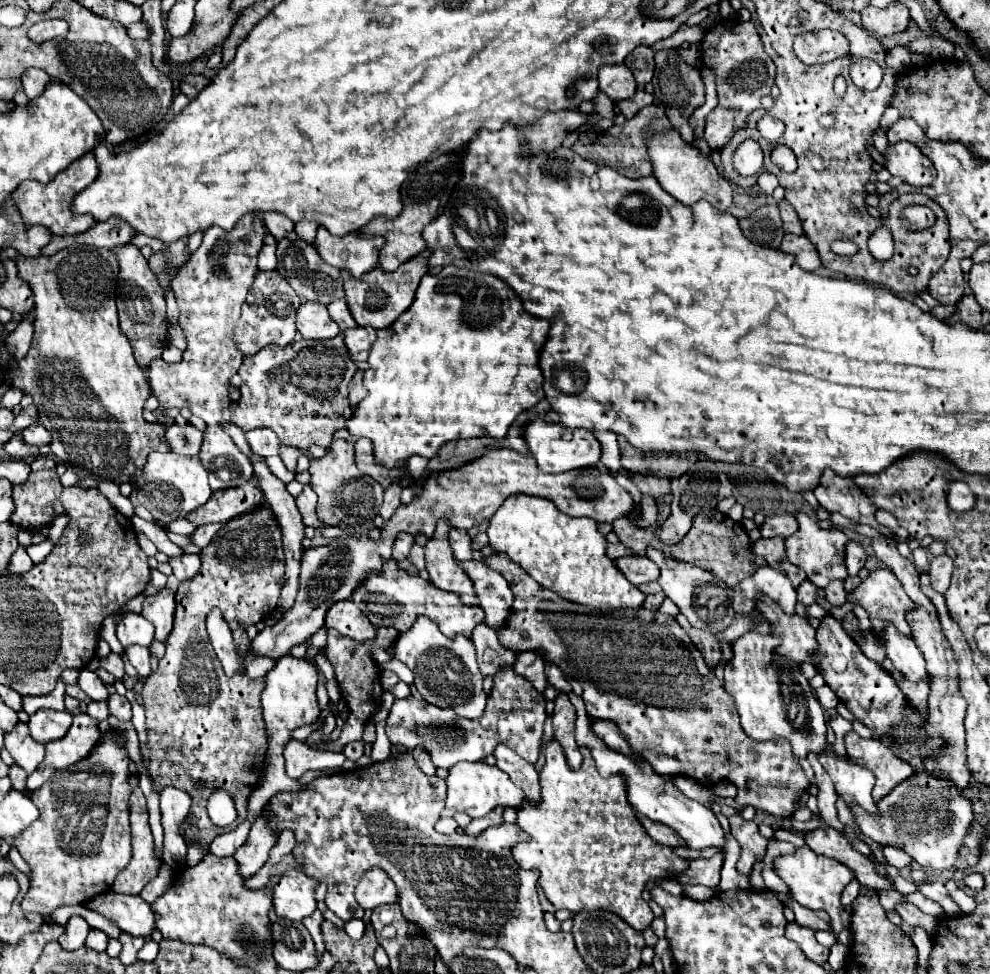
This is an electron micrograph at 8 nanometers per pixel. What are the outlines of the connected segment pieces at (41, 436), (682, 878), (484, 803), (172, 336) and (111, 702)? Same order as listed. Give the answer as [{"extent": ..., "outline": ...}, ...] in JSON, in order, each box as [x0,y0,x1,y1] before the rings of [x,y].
[{"extent":[21,424,51,446],"outline":[[[33,424],[33,426],[25,428],[21,432],[21,436],[23,436],[23,442],[29,446],[43,446],[43,444],[51,442],[51,434],[41,424]]]},{"extent":[677,852,723,888],"outline":[[[717,852],[713,858],[699,858],[691,860],[687,870],[677,876],[677,882],[681,884],[703,884],[709,888],[715,888],[719,884],[719,872],[723,864],[723,854]]]},{"extent":[445,762,525,818],"outline":[[[459,762],[449,768],[447,796],[445,796],[445,806],[449,810],[459,810],[469,814],[471,818],[479,818],[485,816],[497,804],[517,806],[523,798],[525,798],[523,792],[519,792],[519,788],[511,782],[511,778],[497,766],[489,766],[485,762]]]},{"extent":[169,324,185,350],"outline":[[[179,324],[169,326],[169,342],[171,342],[175,348],[179,348],[179,350],[185,348],[185,338],[183,338],[183,332],[181,332],[181,326],[179,326]]]},{"extent":[107,694,131,722],"outline":[[[111,694],[111,696],[107,698],[107,706],[109,706],[109,712],[111,712],[115,718],[119,718],[119,720],[123,720],[123,722],[131,720],[131,704],[129,704],[129,700],[127,700],[125,696]]]}]

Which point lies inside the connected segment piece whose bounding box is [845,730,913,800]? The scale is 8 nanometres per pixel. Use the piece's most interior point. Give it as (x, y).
(873, 753)

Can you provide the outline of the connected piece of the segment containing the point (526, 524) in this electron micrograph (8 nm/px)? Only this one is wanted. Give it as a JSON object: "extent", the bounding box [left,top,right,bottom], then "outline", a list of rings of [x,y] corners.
{"extent":[487,494,645,614],"outline":[[[529,494],[509,496],[501,504],[501,508],[495,512],[495,516],[491,518],[489,528],[487,528],[487,536],[489,536],[489,546],[495,552],[505,552],[507,556],[511,556],[513,562],[517,562],[543,588],[557,592],[565,600],[587,604],[597,614],[609,614],[611,610],[623,608],[623,606],[635,608],[635,606],[641,606],[643,600],[645,600],[645,594],[639,588],[635,588],[623,576],[623,572],[619,572],[619,568],[615,568],[615,562],[607,556],[607,544],[609,542],[599,532],[597,522],[591,520],[591,518],[567,516],[567,514],[559,512],[559,508],[555,508],[555,504],[547,498],[529,496]]]}

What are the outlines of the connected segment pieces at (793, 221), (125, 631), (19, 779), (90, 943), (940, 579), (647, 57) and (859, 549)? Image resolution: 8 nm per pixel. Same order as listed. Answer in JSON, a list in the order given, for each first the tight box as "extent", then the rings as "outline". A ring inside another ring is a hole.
[{"extent":[779,200,803,234],"outline":[[[781,200],[781,202],[779,202],[779,210],[781,210],[781,218],[783,218],[783,228],[785,228],[785,232],[803,234],[801,222],[799,222],[797,214],[793,212],[793,208],[791,208],[791,204],[789,204],[787,200]]]},{"extent":[117,612,153,646],"outline":[[[121,612],[117,622],[117,638],[123,646],[141,644],[149,646],[153,642],[153,624],[135,612]]]},{"extent":[9,764,27,792],"outline":[[[11,764],[11,766],[9,766],[9,778],[11,778],[11,784],[13,784],[13,788],[15,788],[15,790],[25,792],[27,774],[23,772],[23,768],[19,768],[17,764]]]},{"extent":[85,930,109,952],"outline":[[[91,930],[89,936],[87,936],[85,946],[91,948],[91,950],[97,950],[97,952],[105,952],[107,940],[109,940],[109,936],[107,936],[105,932],[101,932],[101,930]]]},{"extent":[929,554,953,594],"outline":[[[947,554],[931,560],[929,576],[931,576],[931,584],[937,592],[945,594],[945,590],[949,588],[949,582],[951,582],[951,572],[953,572],[953,560]]]},{"extent":[623,46,655,84],"outline":[[[639,46],[635,48],[623,62],[635,76],[637,84],[647,84],[651,82],[653,78],[653,68],[655,68],[655,62],[653,62],[653,50],[647,48],[647,46]]]},{"extent":[845,542,867,576],"outline":[[[847,542],[847,546],[845,546],[845,566],[847,566],[848,576],[857,576],[859,570],[863,568],[865,560],[867,560],[865,548],[857,542]]]}]

